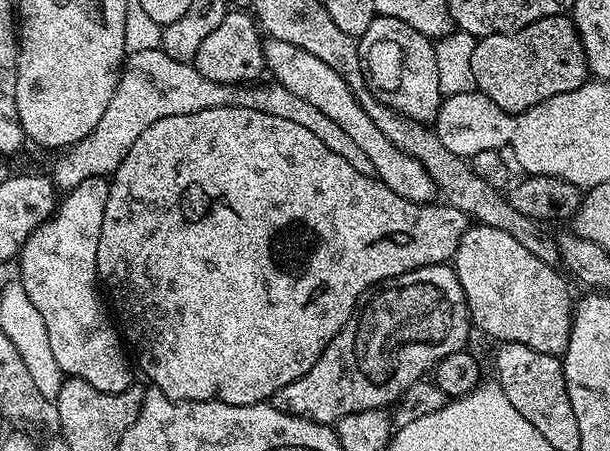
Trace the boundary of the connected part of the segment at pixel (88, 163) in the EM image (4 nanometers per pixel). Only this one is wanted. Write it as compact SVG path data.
M161 47L142 50L125 57L124 63L118 73L118 85L112 94L112 102L108 102L108 110L104 110L100 122L78 144L71 144L61 153L62 156L54 164L52 179L59 189L69 190L76 187L84 178L93 176L109 177L120 166L124 154L152 126L152 122L160 122L160 118L172 118L176 114L196 114L200 110L213 108L247 108L260 110L264 114L276 114L276 118L288 118L288 122L296 122L304 126L328 150L336 150L360 174L373 176L375 166L369 157L357 145L352 143L352 138L328 118L328 114L320 114L316 106L304 102L304 98L296 98L292 90L284 90L277 82L262 85L254 82L249 86L212 82L212 78L204 78L200 70L194 68L193 63L185 60L173 60L168 54L162 52Z

